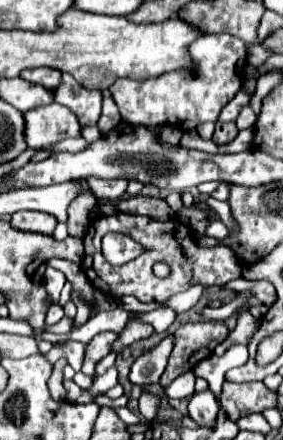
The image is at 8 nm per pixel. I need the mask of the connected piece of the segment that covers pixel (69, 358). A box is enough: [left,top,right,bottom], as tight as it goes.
[44,342,86,370]

